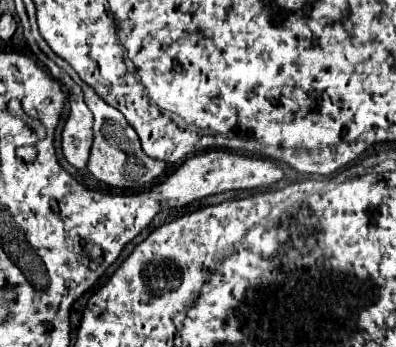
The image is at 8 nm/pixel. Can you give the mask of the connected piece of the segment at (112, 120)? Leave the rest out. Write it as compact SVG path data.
M52 58L60 68L64 68L80 86L84 92L84 102L90 108L90 112L94 114L94 140L92 140L92 148L90 148L90 158L88 158L88 170L104 184L108 186L118 186L118 188L142 188L144 184L152 182L154 178L158 178L166 164L160 160L152 160L144 154L144 150L140 148L140 140L138 134L134 132L134 128L128 124L128 120L122 116L120 110L116 110L114 106L106 104L100 96L96 96L96 92L84 84L78 74L70 68L62 58Z

